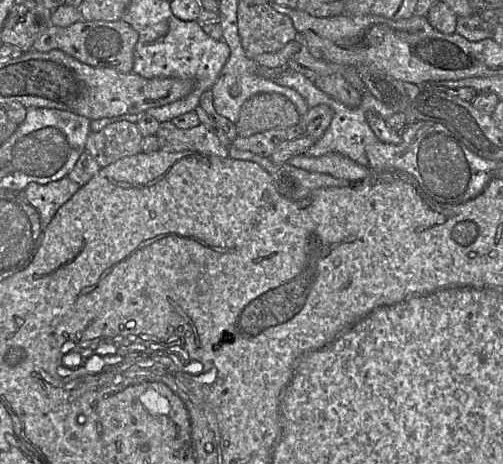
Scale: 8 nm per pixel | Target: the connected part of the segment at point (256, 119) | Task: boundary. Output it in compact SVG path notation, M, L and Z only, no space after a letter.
M261 92L244 102L235 127L239 137L249 137L271 129L295 126L299 120L296 106L287 97Z

